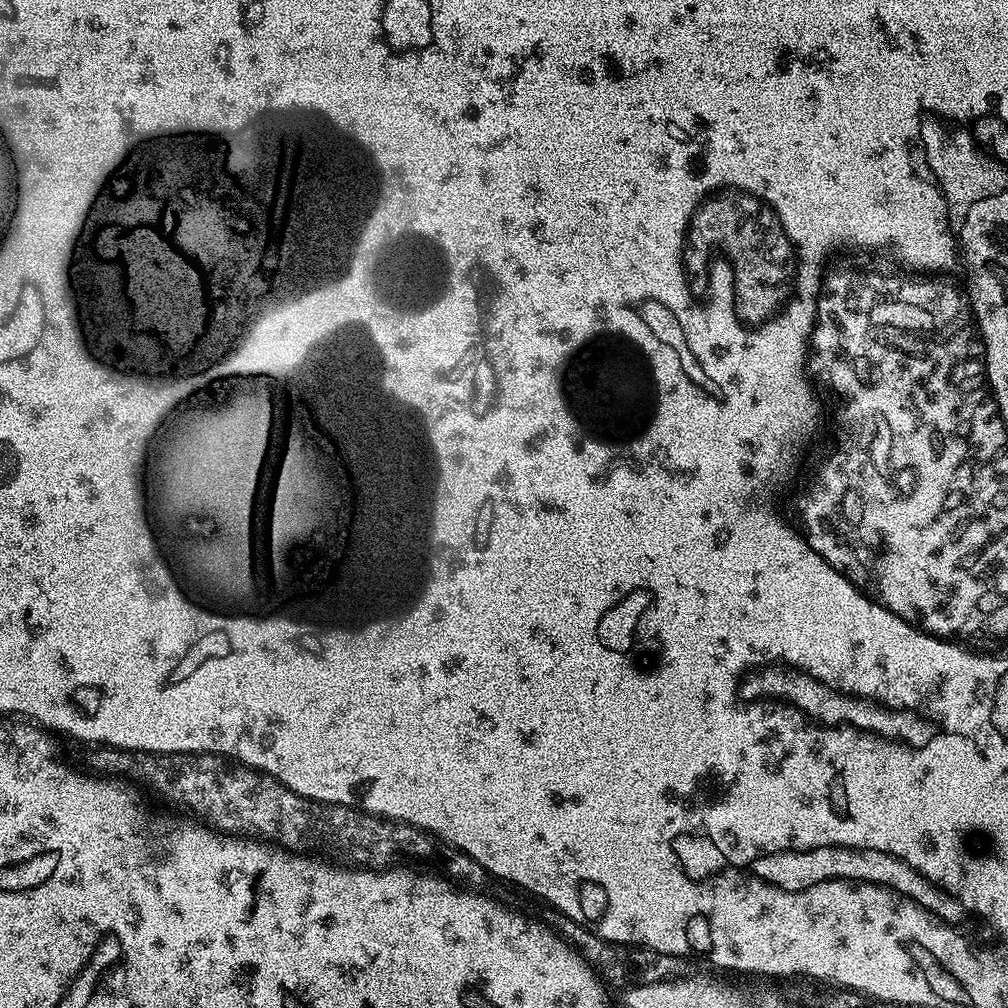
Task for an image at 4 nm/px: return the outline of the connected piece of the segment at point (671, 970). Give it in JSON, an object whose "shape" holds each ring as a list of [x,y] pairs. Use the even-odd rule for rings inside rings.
{"shape":[[[548,906],[543,909],[543,923],[556,935],[580,953],[582,959],[592,967],[592,971],[600,977],[605,985],[624,984],[623,986],[635,986],[637,984],[657,984],[658,982],[670,982],[671,980],[687,980],[689,957],[675,956],[674,954],[662,954],[653,948],[647,948],[641,944],[619,944],[610,942],[599,936],[593,929],[584,924],[574,922],[566,914],[562,914],[557,908]]]}

